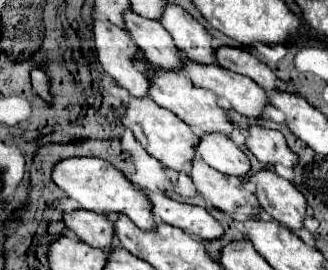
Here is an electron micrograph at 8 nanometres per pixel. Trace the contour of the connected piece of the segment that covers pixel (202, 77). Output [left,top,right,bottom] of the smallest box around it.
[181,60,269,118]

